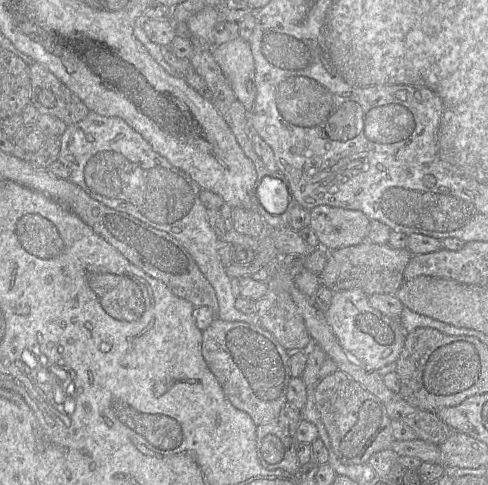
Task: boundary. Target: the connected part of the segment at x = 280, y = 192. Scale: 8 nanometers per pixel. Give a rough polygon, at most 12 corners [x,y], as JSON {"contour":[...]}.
{"contour":[[263,177],[253,192],[271,214],[284,212],[289,186]]}

